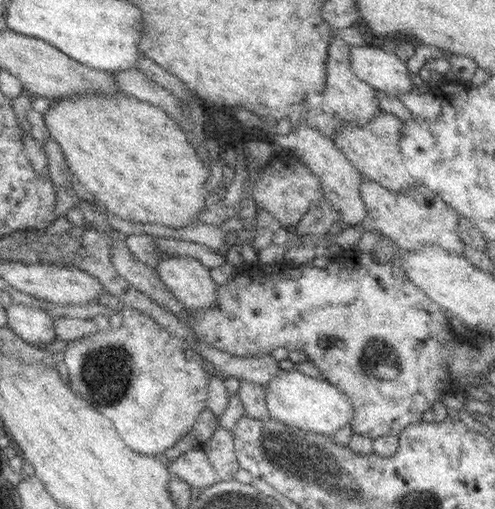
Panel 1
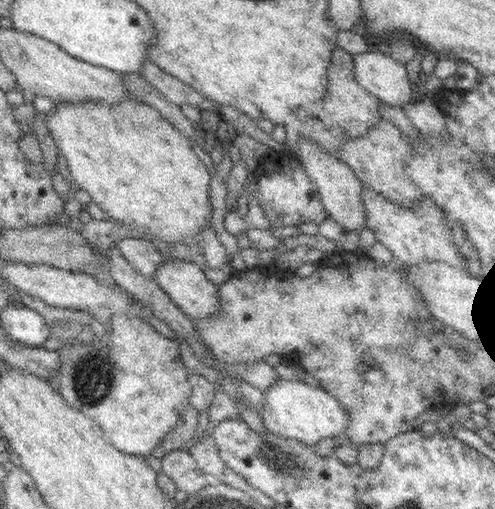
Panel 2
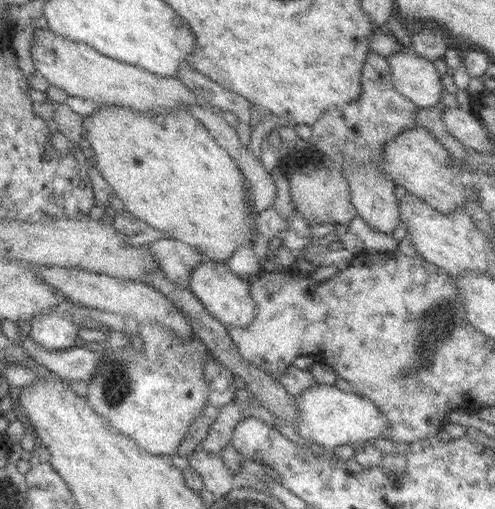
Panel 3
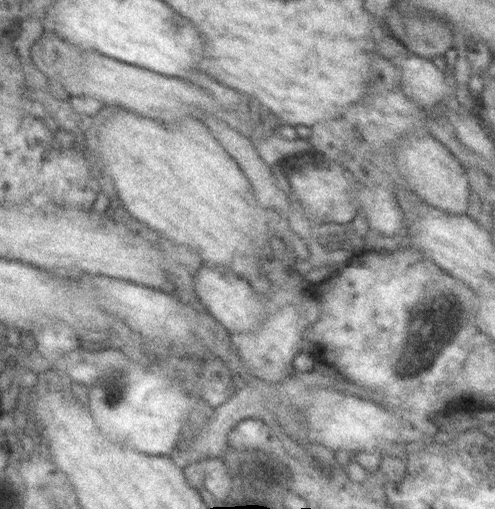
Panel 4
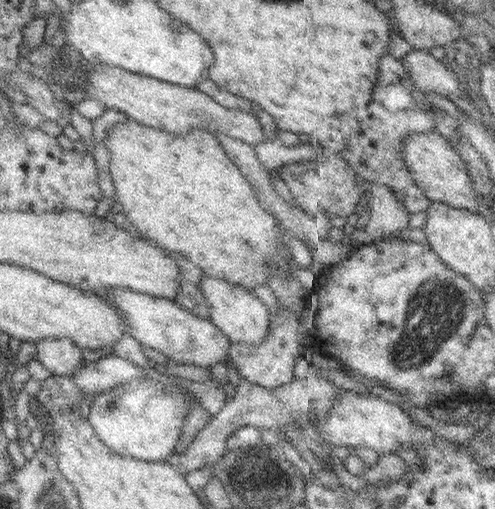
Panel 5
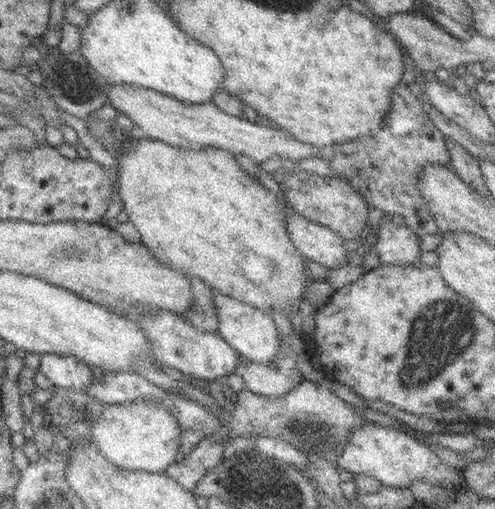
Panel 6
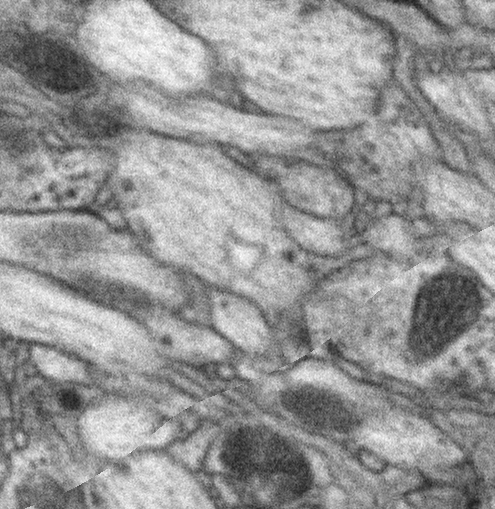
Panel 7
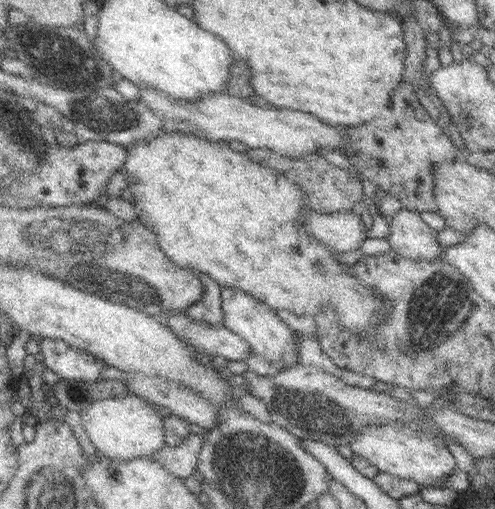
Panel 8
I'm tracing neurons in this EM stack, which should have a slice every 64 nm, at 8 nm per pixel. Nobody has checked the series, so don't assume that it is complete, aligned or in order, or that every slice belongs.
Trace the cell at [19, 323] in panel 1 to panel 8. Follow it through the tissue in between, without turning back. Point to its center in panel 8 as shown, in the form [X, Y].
[74, 364]

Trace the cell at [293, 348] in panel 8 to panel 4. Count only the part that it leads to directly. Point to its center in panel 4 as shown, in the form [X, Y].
[233, 300]

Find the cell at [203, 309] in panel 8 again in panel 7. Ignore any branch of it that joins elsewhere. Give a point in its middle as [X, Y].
[198, 309]

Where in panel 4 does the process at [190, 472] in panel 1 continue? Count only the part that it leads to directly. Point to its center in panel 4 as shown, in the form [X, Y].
[219, 481]

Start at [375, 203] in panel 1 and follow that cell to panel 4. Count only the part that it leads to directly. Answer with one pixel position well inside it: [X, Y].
[466, 251]

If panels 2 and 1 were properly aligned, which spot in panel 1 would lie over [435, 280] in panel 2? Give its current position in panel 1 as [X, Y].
[444, 273]

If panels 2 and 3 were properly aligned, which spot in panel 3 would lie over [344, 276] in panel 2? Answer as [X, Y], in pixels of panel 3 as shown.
[371, 276]

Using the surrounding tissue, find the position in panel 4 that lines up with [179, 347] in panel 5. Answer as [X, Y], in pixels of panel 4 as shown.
[179, 340]

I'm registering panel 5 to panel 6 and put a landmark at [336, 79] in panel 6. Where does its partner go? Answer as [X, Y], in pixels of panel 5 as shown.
[330, 54]

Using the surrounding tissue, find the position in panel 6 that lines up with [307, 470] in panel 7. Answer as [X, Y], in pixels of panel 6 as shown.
[302, 493]

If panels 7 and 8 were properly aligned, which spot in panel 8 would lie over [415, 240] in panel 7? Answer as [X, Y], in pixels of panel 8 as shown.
[424, 235]

